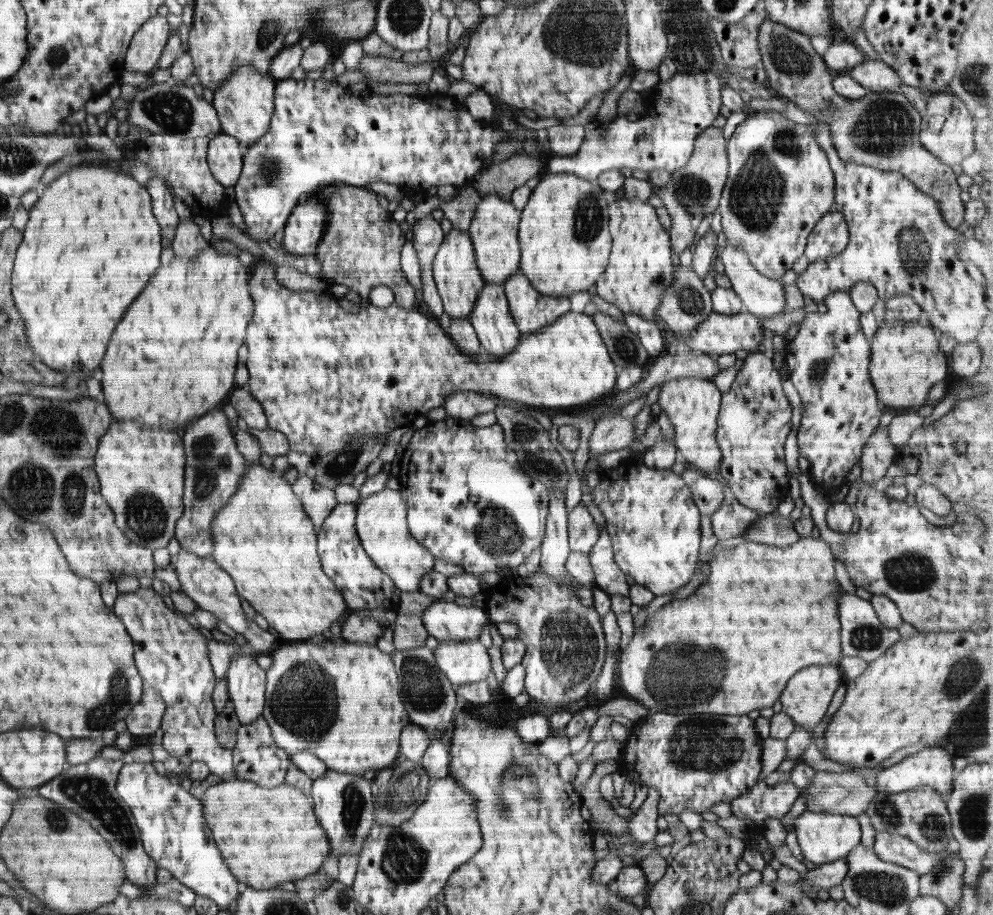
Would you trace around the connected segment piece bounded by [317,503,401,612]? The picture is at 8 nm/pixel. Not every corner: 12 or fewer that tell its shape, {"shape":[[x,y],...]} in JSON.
{"shape":[[354,503],[317,532],[322,570],[350,611],[397,609],[400,589],[373,564]]}

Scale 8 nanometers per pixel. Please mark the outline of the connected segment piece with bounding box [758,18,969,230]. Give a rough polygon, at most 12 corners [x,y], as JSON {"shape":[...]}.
{"shape":[[760,25],[770,88],[842,160],[903,174],[957,230],[969,173],[922,146],[902,92],[847,99],[811,37]]}

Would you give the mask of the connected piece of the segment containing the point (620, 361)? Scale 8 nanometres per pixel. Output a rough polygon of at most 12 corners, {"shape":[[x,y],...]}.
{"shape":[[592,316],[619,368],[647,366],[652,358],[640,339],[620,322]]}

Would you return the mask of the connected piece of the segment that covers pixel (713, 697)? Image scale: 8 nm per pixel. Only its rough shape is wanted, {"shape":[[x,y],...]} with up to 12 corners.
{"shape":[[748,542],[635,631],[649,715],[747,715],[841,658],[836,554]]}

